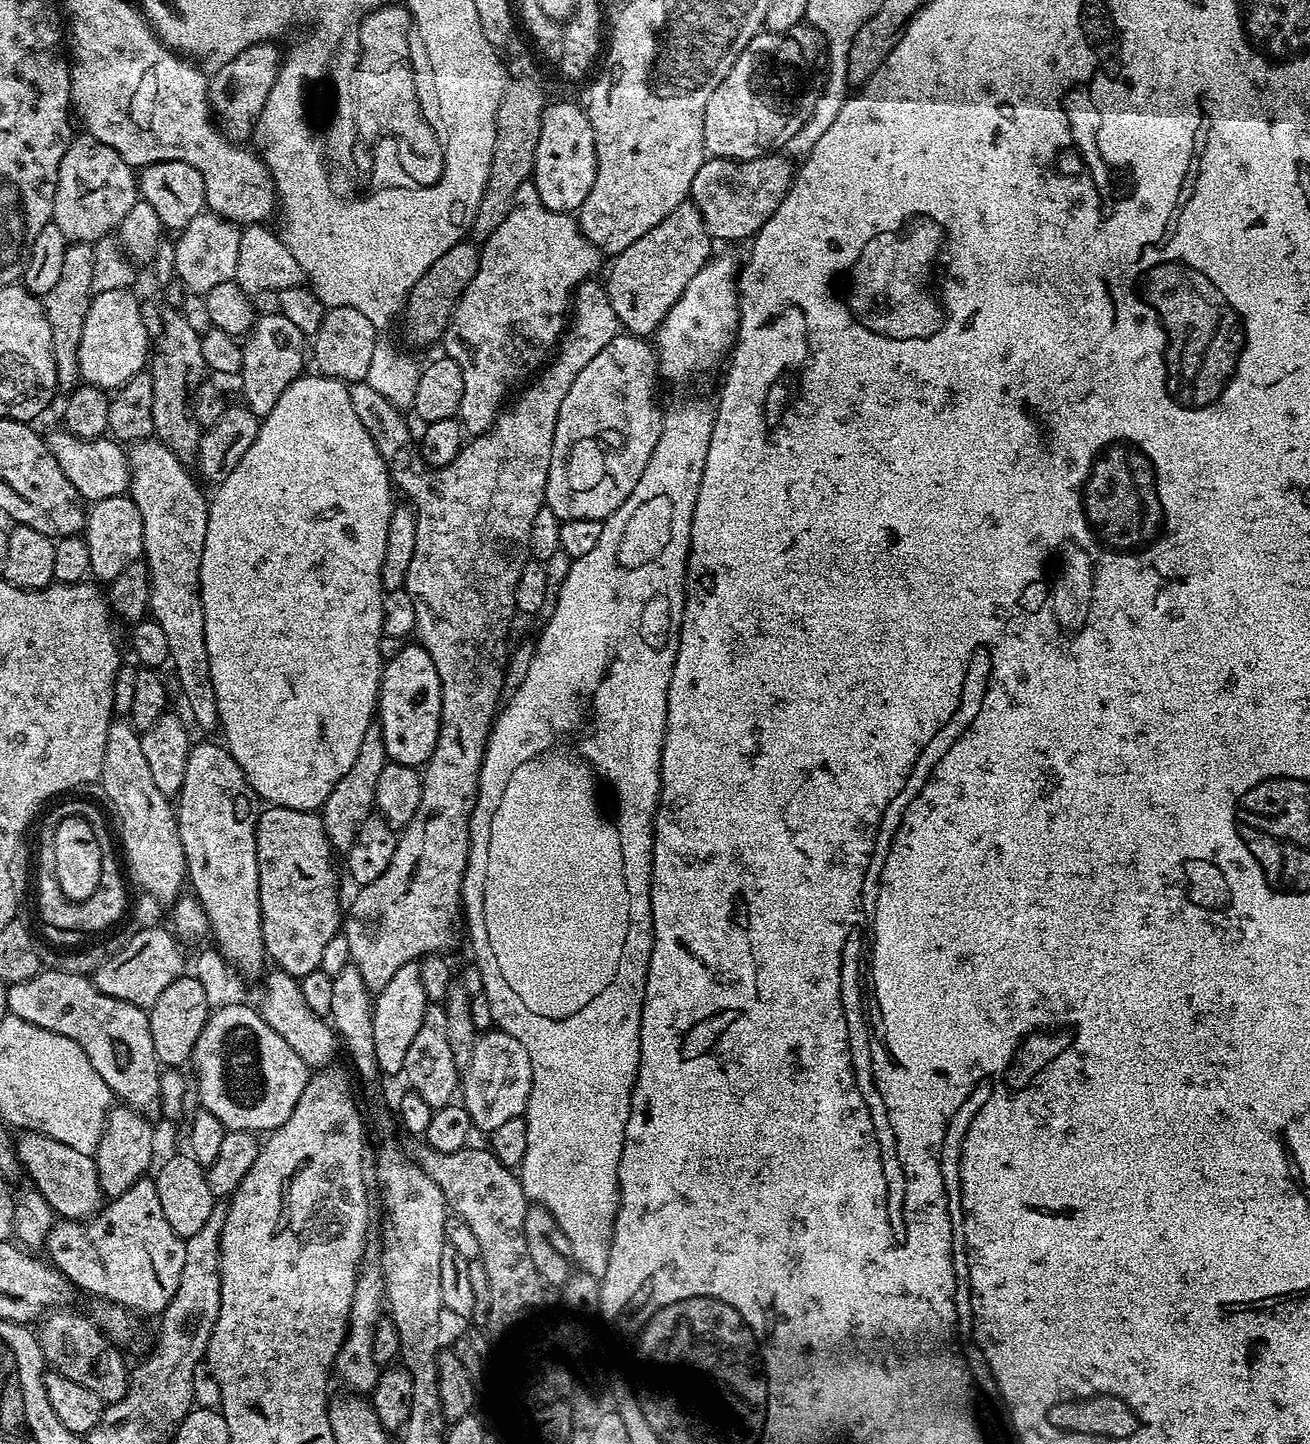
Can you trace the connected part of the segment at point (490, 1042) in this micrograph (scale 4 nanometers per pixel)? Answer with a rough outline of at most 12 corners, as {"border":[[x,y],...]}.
{"border":[[488,1030],[462,1069],[473,1129],[528,1110],[530,1054]]}

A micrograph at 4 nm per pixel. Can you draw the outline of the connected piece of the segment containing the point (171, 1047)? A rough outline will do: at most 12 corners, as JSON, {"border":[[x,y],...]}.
{"border":[[183,974],[147,1009],[161,1065],[187,1065],[210,1015]]}

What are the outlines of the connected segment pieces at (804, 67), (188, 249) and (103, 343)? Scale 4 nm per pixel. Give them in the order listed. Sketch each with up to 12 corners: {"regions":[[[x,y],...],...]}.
{"regions":[[[762,30],[710,94],[709,157],[783,149],[816,108],[826,37]],[[202,211],[175,237],[189,293],[236,279],[241,229]],[[123,288],[93,295],[78,366],[115,390],[145,371],[141,301]]]}

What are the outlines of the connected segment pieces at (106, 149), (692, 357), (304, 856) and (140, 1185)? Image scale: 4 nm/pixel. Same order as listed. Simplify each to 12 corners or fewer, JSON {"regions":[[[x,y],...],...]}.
{"regions":[[[77,135],[60,163],[52,223],[70,242],[115,233],[138,176]],[[713,255],[654,333],[661,377],[692,380],[729,355],[738,263]],[[316,812],[256,818],[262,938],[294,977],[342,928]],[[155,1179],[90,1220],[57,1219],[52,1267],[129,1313],[159,1314],[186,1259]]]}

